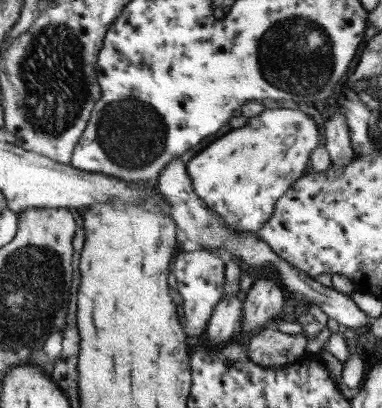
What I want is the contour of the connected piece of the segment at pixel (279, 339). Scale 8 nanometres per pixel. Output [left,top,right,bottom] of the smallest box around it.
[248,321,313,368]

